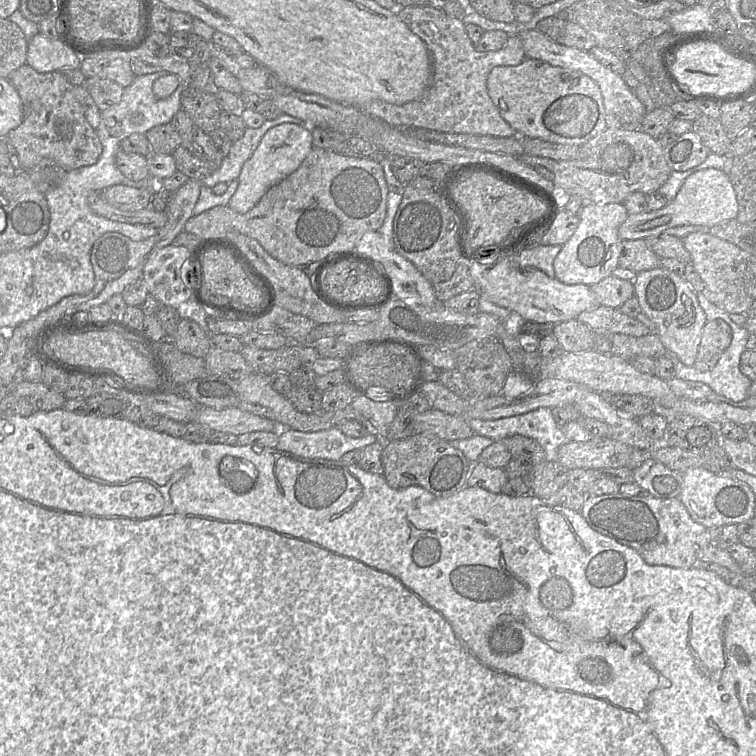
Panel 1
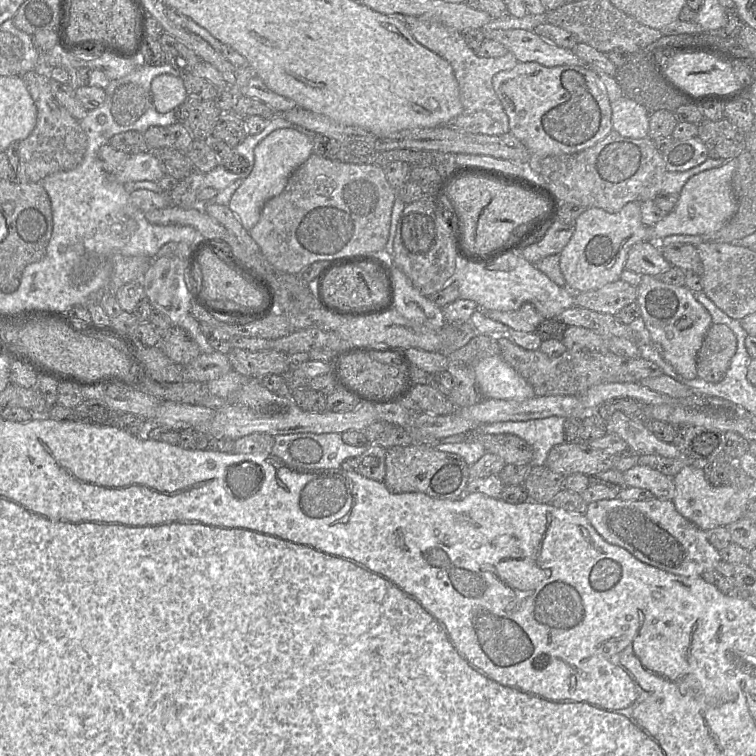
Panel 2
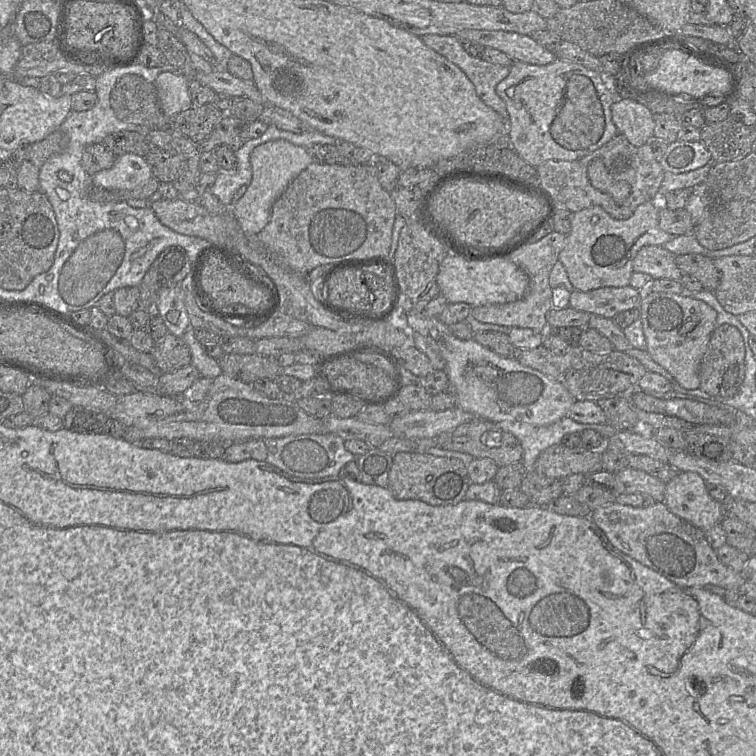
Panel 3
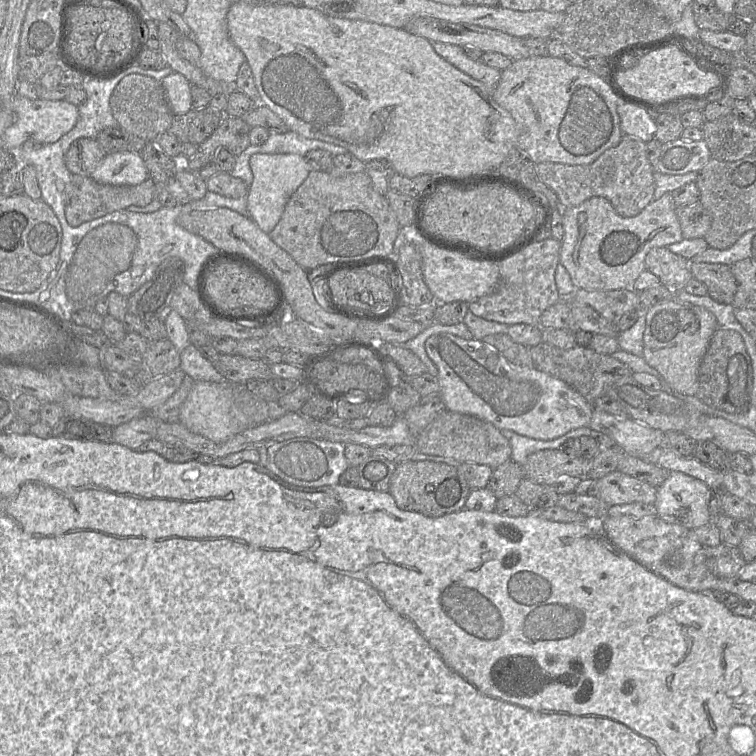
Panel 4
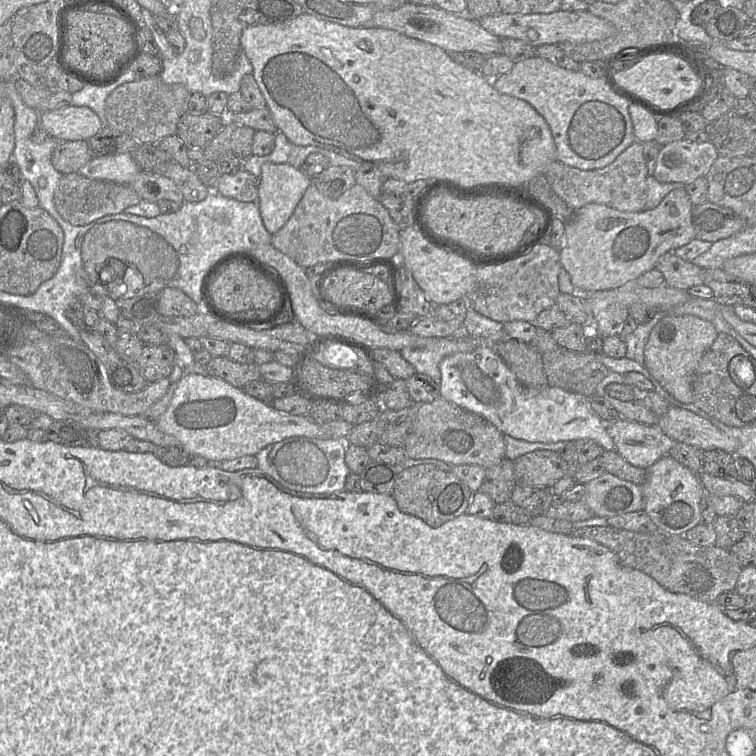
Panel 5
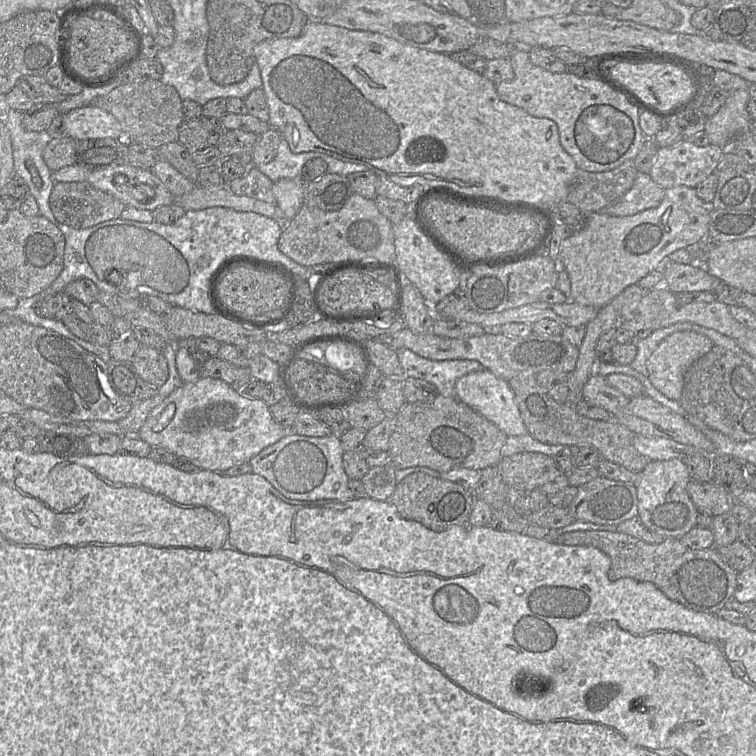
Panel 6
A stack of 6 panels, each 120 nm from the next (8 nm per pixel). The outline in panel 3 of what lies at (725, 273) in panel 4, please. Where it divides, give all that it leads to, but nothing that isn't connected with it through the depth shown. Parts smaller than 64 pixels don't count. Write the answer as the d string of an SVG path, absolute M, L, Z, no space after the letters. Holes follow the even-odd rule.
M683 254L675 257L675 263L683 274L698 280L704 290L713 292L719 286L721 275L713 264L713 259L702 254Z

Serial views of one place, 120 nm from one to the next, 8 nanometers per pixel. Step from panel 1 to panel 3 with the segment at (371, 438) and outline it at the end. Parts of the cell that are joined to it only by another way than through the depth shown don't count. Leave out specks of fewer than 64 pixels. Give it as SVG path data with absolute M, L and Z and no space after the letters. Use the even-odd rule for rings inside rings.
M302 434L267 439L266 462L298 478L317 479L340 476L344 465L357 459L356 455L345 448L344 442L343 438L334 434Z

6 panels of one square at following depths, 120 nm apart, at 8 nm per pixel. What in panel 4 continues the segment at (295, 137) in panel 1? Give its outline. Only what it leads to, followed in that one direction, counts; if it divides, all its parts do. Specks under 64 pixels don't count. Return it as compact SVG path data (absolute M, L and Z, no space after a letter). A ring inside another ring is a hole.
M255 153L250 157L249 165L253 181L247 193L248 216L263 232L269 234L279 222L292 194L308 177L310 167L304 156L297 154Z

